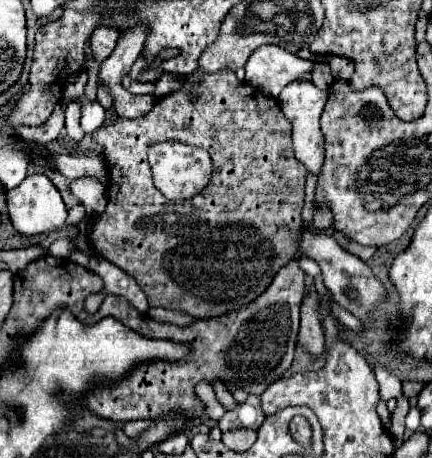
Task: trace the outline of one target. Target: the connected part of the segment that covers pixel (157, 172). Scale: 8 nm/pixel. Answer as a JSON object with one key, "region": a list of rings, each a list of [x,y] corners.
{"region":[[[171,140],[171,142],[151,144],[147,148],[147,154],[149,154],[149,164],[151,164],[155,186],[161,190],[163,196],[167,196],[171,200],[193,198],[211,180],[213,164],[211,164],[211,156],[209,156],[209,152],[205,148],[197,148],[197,146],[189,146],[189,144]]]}

